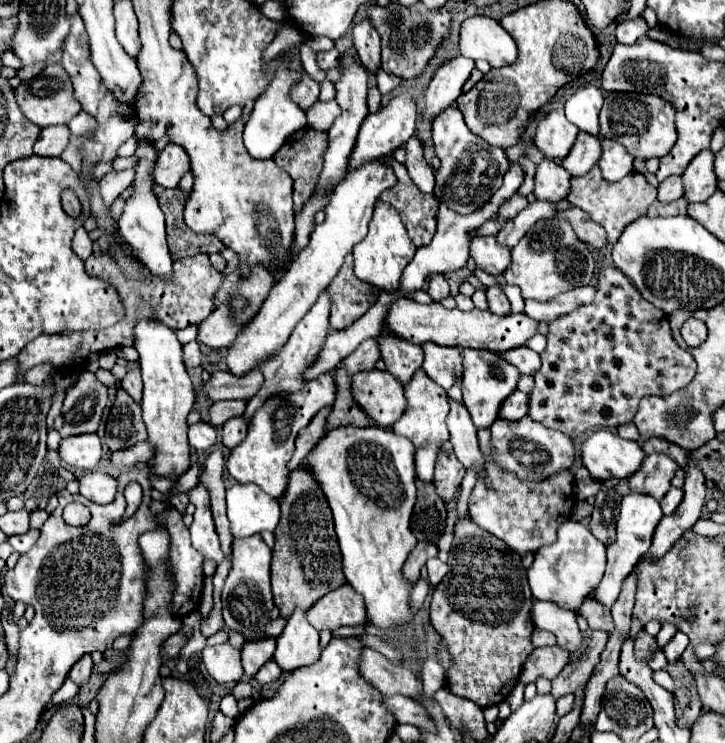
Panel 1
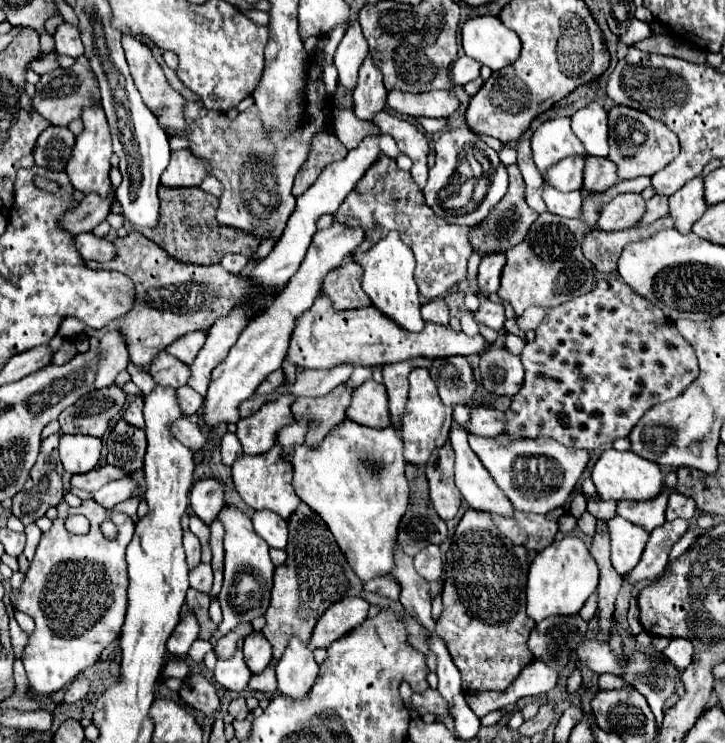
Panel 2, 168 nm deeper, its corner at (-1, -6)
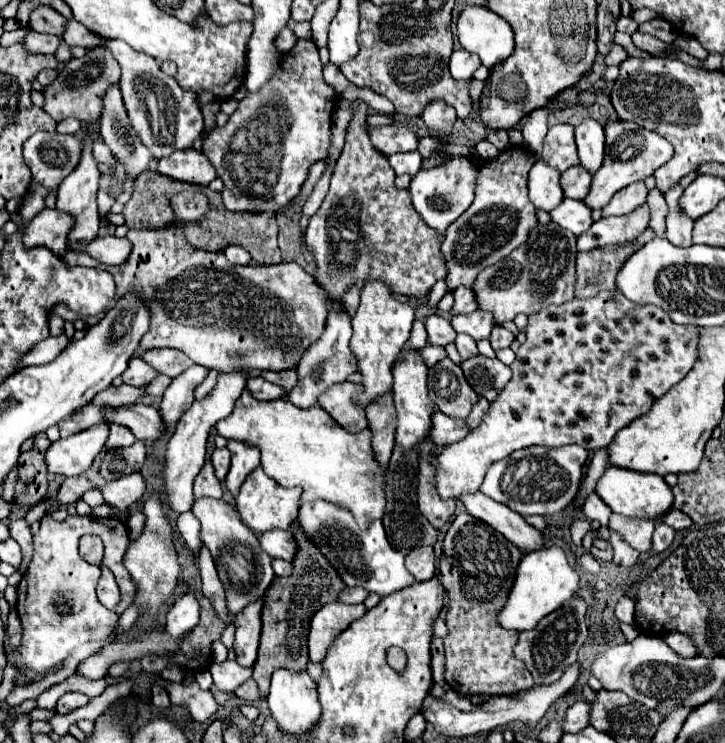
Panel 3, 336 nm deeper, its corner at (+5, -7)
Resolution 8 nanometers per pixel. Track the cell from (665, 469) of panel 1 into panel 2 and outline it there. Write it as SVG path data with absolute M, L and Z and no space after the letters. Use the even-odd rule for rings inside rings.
M664 485L662 491L654 499L618 501L618 515L622 515L624 519L628 519L636 525L644 525L646 531L652 531L654 527L660 527L666 521L664 511L666 511L668 495L670 495L670 489Z

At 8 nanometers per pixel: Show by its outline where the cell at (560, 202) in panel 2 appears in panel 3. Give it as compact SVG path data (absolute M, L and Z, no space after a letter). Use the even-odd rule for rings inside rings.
M564 198L562 204L554 208L554 212L550 212L550 216L556 224L560 224L562 228L570 230L576 236L586 232L594 222L590 210L580 200L570 200L570 198Z

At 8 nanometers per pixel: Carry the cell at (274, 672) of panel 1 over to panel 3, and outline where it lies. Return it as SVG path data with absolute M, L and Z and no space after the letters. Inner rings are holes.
M250 678L250 680L246 680L234 694L236 694L238 698L246 700L246 702L256 702L256 700L258 700L258 686L256 686L256 682Z

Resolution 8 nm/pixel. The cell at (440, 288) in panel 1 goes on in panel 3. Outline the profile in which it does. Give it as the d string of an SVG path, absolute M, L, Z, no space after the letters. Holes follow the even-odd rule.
M432 314L426 318L426 330L428 330L428 342L436 344L436 346L446 346L450 342L454 342L456 332L450 324L450 320L446 320L444 316Z

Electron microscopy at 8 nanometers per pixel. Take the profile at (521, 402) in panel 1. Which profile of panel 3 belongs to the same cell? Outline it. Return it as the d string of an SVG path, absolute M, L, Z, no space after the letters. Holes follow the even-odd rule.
M436 410L428 436L436 446L448 446L452 442L462 440L466 436L466 432L468 432L468 428L466 428L464 420L454 420Z

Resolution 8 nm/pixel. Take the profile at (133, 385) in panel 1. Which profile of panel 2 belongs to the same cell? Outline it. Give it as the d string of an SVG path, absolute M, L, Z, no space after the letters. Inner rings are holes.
M136 395L134 401L130 401L130 405L124 411L124 419L128 419L128 423L132 423L134 427L144 427L144 419L142 419L142 395Z

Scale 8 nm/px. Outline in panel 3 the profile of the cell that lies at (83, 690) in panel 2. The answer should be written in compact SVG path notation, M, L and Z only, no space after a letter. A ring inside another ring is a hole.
M68 692L68 694L64 694L64 696L58 700L56 710L58 710L58 714L68 714L68 712L80 708L80 706L86 706L88 702L90 702L88 696L80 694L80 692Z

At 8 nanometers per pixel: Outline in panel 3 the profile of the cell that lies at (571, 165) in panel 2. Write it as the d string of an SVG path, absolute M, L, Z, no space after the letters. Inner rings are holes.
M542 160L532 166L528 174L528 198L536 210L550 212L564 200L558 180L560 172L554 172L554 168L544 164Z

